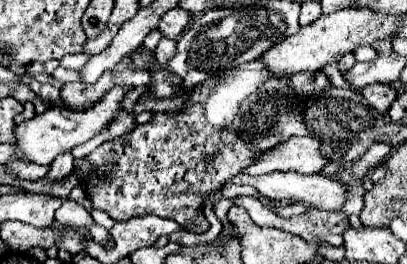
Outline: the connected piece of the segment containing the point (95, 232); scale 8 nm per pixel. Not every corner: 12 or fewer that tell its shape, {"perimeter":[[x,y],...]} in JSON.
{"perimeter":[[97,222],[87,226],[89,236],[103,244],[109,238],[109,230]]}

